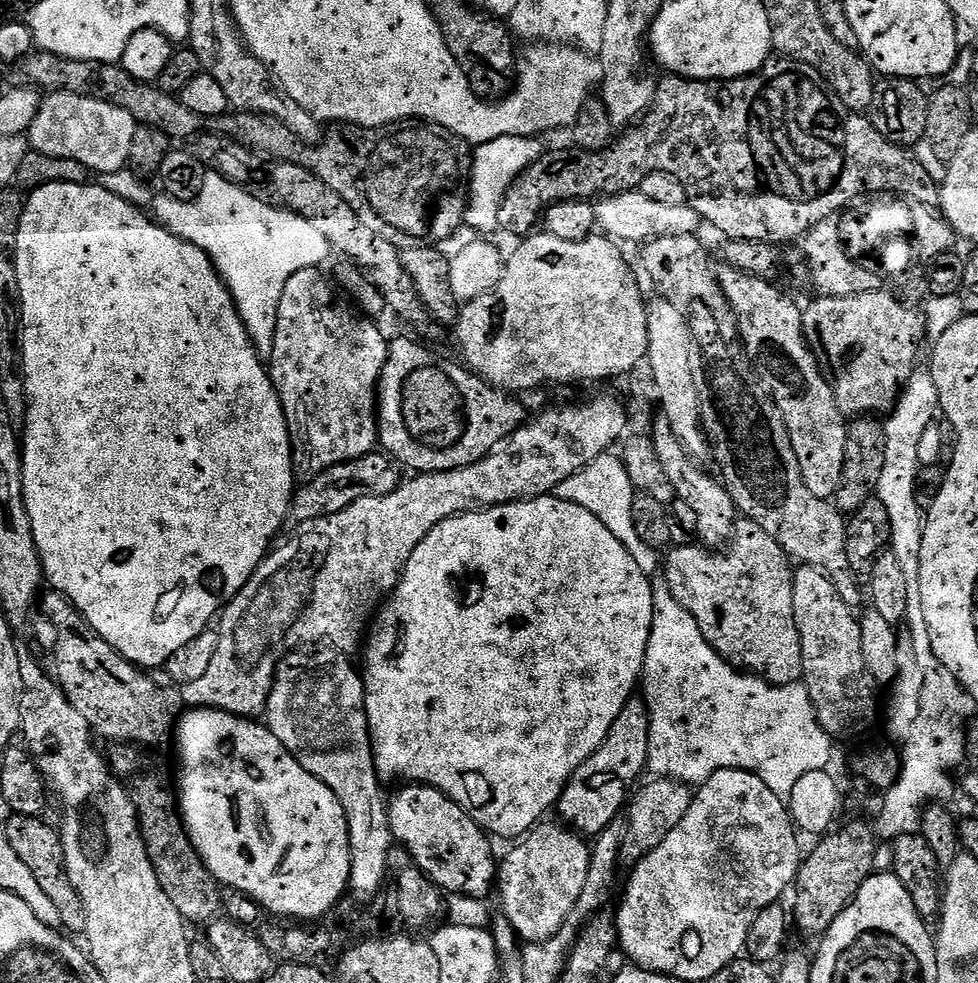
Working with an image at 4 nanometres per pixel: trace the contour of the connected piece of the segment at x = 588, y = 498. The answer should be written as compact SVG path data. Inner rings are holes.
M605 455L599 462L588 465L585 471L574 474L574 478L566 478L566 482L556 487L554 494L560 500L582 506L582 510L590 510L590 514L594 514L594 518L598 518L598 522L602 522L602 526L606 526L606 530L610 530L610 534L614 534L614 538L618 538L618 542L630 550L634 562L638 562L641 570L655 573L655 568L657 571L661 567L661 557L656 557L659 556L657 549L646 546L646 542L638 538L638 530L634 530L632 503L636 492L630 482L630 474L626 474L623 459L619 455L612 455Z

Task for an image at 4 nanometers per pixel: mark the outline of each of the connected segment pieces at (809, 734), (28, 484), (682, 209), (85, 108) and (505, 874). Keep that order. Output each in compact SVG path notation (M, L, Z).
M663 578L652 580L652 601L654 602L654 618L652 619L652 629L650 630L650 638L646 646L646 658L644 659L644 671L642 673L642 693L643 699L650 705L652 721L650 722L650 754L648 755L647 771L656 778L671 778L680 780L689 786L699 786L705 784L708 779L718 770L730 770L737 768L743 772L754 774L758 778L762 778L762 782L766 782L766 786L770 786L770 790L774 790L774 794L778 794L778 798L787 801L791 796L794 786L798 786L798 781L805 774L814 774L815 772L825 771L829 767L828 763L832 760L832 747L834 741L831 736L827 736L822 730L822 726L816 717L814 706L810 702L810 694L808 688L802 682L794 684L770 684L766 680L760 679L759 676L753 676L743 670L737 670L716 653L710 646L710 642L706 642L706 638L702 634L702 630L698 628L698 622L692 615L684 609L674 598L674 594L670 594L670 586Z
M89 182L89 183L87 183L87 184L47 184L47 185L46 185L46 186L42 186L42 187L41 187L41 188L37 188L37 189L36 189L36 191L35 191L35 192L33 192L33 193L31 193L31 195L29 195L29 196L28 196L28 197L27 197L27 200L26 200L26 203L25 203L25 205L24 205L24 213L23 213L23 214L22 214L22 222L21 222L21 223L20 223L20 225L19 225L19 226L18 226L18 234L17 234L17 235L16 235L16 242L15 242L15 245L14 245L14 263L15 263L15 265L16 265L16 286L15 286L15 291L16 291L16 292L17 292L17 293L18 293L18 296L19 296L19 292L20 292L20 316L19 316L19 312L18 312L18 324L19 324L19 327L20 327L20 324L21 324L21 326L22 326L22 327L24 327L24 333L22 333L22 334L21 334L21 333L19 333L19 336L18 336L18 352L19 352L19 355L20 355L20 356L21 356L21 357L22 357L22 375L23 375L23 377L24 377L24 392L25 392L25 393L26 393L26 394L27 394L27 395L28 395L28 413L27 413L27 414L26 414L26 418L25 418L25 419L24 419L24 427L23 427L23 429L22 429L22 455L23 455L23 457L24 457L24 465L23 465L23 466L22 466L22 478L23 478L23 479L24 479L24 505L25 505L25 506L26 506L26 510L27 510L27 511L28 511L28 513L29 513L29 514L30 514L30 526L31 526L31 527L32 527L32 529L33 529L33 530L34 530L34 542L35 542L35 543L36 543L36 545L37 545L37 546L38 546L38 554L39 554L39 555L40 555L40 565L42 565L42 566L43 566L43 568L44 568L44 579L45 579L45 581L47 581L47 583L48 583L48 584L49 584L49 585L51 585L51 587L52 587L52 588L53 588L53 589L55 589L55 591L57 591L57 592L60 592L60 593L62 593L62 594L63 594L63 595L64 595L64 597L65 597L65 598L67 598L67 599L68 599L68 600L69 600L69 602L70 602L70 603L71 603L71 604L72 604L72 605L74 605L74 607L75 607L75 608L76 608L76 609L77 609L77 610L79 610L79 611L80 611L80 613L82 613L82 615L83 615L83 616L84 616L84 621L85 621L85 622L87 622L87 624L89 624L89 625L90 625L90 626L91 626L91 627L92 627L92 629L93 629L93 630L95 630L95 631L96 631L96 632L97 632L97 633L98 633L98 634L99 634L99 636L101 636L101 638L103 638L103 640L104 640L104 641L105 641L105 642L107 642L107 644L108 644L108 645L110 645L110 647L111 647L111 648L112 648L112 649L113 649L113 650L115 650L115 652L117 652L117 653L118 653L118 654L122 654L122 655L123 655L123 656L124 656L124 658L125 658L125 659L126 659L126 660L128 660L128 661L129 661L129 662L131 662L131 663L132 663L132 664L134 664L134 665L137 665L137 666L139 666L139 667L140 667L140 668L141 668L141 669L144 669L144 670L156 670L156 669L159 669L159 668L160 668L160 667L161 667L161 666L164 666L164 663L166 663L166 662L167 662L167 660L168 660L168 659L170 659L170 658L171 658L171 656L172 656L172 659L173 659L173 658L176 658L176 657L179 657L179 654L180 654L180 651L182 651L182 650L183 650L183 648L184 648L184 647L186 647L186 645L188 645L188 644L189 644L189 643L190 643L190 642L194 642L194 638L198 638L198 634L202 634L202 633L203 633L203 632L207 632L207 631L209 631L209 628L210 628L210 625L211 625L211 624L208 624L208 623L210 623L210 622L211 622L211 620L212 620L212 623L213 623L213 621L215 621L215 620L216 620L216 619L217 619L217 617L219 617L219 615L220 615L220 613L221 613L221 611L222 611L222 609L223 609L223 607L224 607L224 605L226 605L226 604L228 604L228 603L229 603L229 602L230 602L230 601L232 601L232 600L233 600L233 598L234 598L234 597L235 597L235 596L237 596L237 594L239 594L239 593L240 593L240 592L241 592L241 590L242 590L242 589L244 589L244 587L245 587L245 586L246 586L246 582L247 582L247 581L248 581L248 580L249 580L249 578L251 578L251 576L253 576L253 575L254 575L254 573L256 573L256 567L257 567L257 566L258 566L258 565L259 565L259 564L261 564L261 562L263 562L263 560L264 560L264 557L265 557L265 556L267 556L267 555L268 555L268 553L269 553L269 551L270 551L270 549L271 549L271 548L272 548L272 547L273 547L273 544L272 544L272 539L274 539L274 538L275 538L275 536L276 536L276 535L278 535L278 534L279 534L279 532L280 532L280 527L282 527L282 526L283 526L283 527L285 527L285 524L286 524L286 521L287 521L287 518L288 518L288 508L289 508L289 506L291 506L291 504L292 504L292 497L293 497L293 495L294 495L294 485L295 485L295 484L296 484L296 483L297 483L297 479L296 479L296 473L295 473L295 472L293 472L293 470L292 470L292 443L291 443L291 442L290 442L290 434L289 434L289 433L288 433L288 427L287 427L287 426L286 426L286 414L285 414L285 413L284 413L284 411L283 411L283 410L282 410L282 402L281 402L281 401L280 401L280 399L279 399L279 398L278 398L278 394L277 394L277 393L276 393L276 391L275 391L275 390L274 390L274 386L273 386L273 385L272 385L272 377L271 377L271 375L270 375L270 372L269 372L269 369L268 369L268 368L267 368L267 367L266 367L266 364L265 364L265 361L264 361L264 360L263 360L263 359L262 359L262 357L261 357L261 355L260 355L260 353L259 353L259 352L257 352L257 350L256 350L256 347L255 347L255 346L254 346L254 345L253 345L253 344L252 344L252 339L251 339L251 338L250 338L250 334L249 334L249 333L248 333L248 331L247 331L247 330L246 330L246 326L245 326L245 325L244 325L244 323L243 323L243 322L242 322L242 318L241 318L241 317L240 317L240 315L239 315L239 314L238 314L238 310L237 310L237 309L236 309L236 303L235 303L235 302L234 302L234 301L233 301L233 300L232 300L232 295L231 295L231 294L230 294L230 290L229 290L229 289L228 289L228 288L227 288L227 287L226 287L226 285L224 285L224 279L222 279L222 277L220 277L220 275L218 275L218 273L216 273L216 268L215 268L215 267L214 267L214 265L212 265L212 263L211 263L211 262L210 262L210 258L209 258L209 257L208 257L208 255L206 255L206 253L204 253L204 252L203 252L203 251L202 251L202 250L198 250L198 246L194 246L194 245L193 245L193 244L191 244L191 243L190 243L190 242L186 242L186 241L185 241L185 240L183 240L183 239L182 239L182 238L178 238L178 237L177 237L177 236L175 236L175 235L174 235L174 233L172 233L172 232L171 232L171 231L170 231L170 230L166 230L166 229L165 229L165 228L163 228L163 227L162 227L162 226L161 226L161 224L158 224L158 223L156 223L156 221L155 221L155 219L153 219L153 217L152 217L152 216L151 216L151 215L148 215L148 214L145 214L145 216L143 216L143 214L142 214L142 213L140 213L140 212L139 212L139 210L138 210L138 209L136 209L136 208L135 208L135 206L134 206L134 205L132 205L132 204L131 204L131 202L130 202L130 201L128 201L128 200L123 200L123 198L122 198L122 197L120 197L120 196L115 196L115 194L114 194L114 193L112 193L112 192L111 192L111 190L110 190L110 189L108 189L108 188L99 188L99 186L98 186L98 185L96 185L96 184L95 184L95 182Z
M638 190L635 192L620 192L617 196L606 196L595 201L596 222L603 235L625 245L643 245L649 240L657 240L670 234L697 235L702 226L701 216L687 203L678 206L665 206L646 198Z
M54 92L41 99L40 109L28 127L26 139L31 151L50 154L54 158L74 158L74 162L82 162L89 173L120 172L128 164L130 142L134 139L136 127L138 125L133 116L126 114L126 110L118 110L118 106L110 106L110 102L102 102L98 98L82 98L69 92Z
M541 823L519 842L513 843L508 857L505 860L503 857L498 864L498 892L500 888L500 904L504 907L501 908L502 914L510 922L517 937L529 944L541 944L560 933L560 927L567 922L568 915L582 894L582 886L586 886L586 874L590 870L592 854L589 841L563 823L548 823Z

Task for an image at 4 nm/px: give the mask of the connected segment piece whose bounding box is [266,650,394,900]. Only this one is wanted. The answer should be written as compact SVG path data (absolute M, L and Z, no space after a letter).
M297 650L288 653L283 662L276 668L276 677L272 683L272 693L268 699L268 707L266 709L266 726L274 734L274 738L278 738L278 742L282 742L282 746L286 746L286 750L304 767L310 774L314 774L314 778L318 778L326 786L330 786L330 790L334 790L334 794L338 798L338 802L342 802L342 810L346 814L346 826L350 834L350 878L348 886L351 895L356 895L360 900L372 900L380 892L380 887L384 884L384 875L388 872L388 847L393 847L394 841L392 831L388 825L388 806L386 803L386 795L380 787L382 781L380 775L376 773L376 763L372 757L372 739L368 733L368 719L366 718L366 702L364 701L364 677L351 664L351 659L345 658L343 655L333 655L333 660L328 660L325 664L319 664L312 656L307 656L307 651Z

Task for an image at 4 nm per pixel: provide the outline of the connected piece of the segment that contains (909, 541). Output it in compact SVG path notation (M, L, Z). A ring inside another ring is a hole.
M917 370L884 424L886 466L882 466L882 478L876 487L876 496L882 502L882 506L886 506L886 514L890 514L890 550L902 565L902 570L906 574L906 584L912 584L912 604L922 604L922 596L916 596L925 521L922 504L920 508L919 502L916 501L916 471L920 472L922 468L918 460L918 442L921 441L926 426L930 426L937 419L939 406L938 390L934 386L931 371Z

